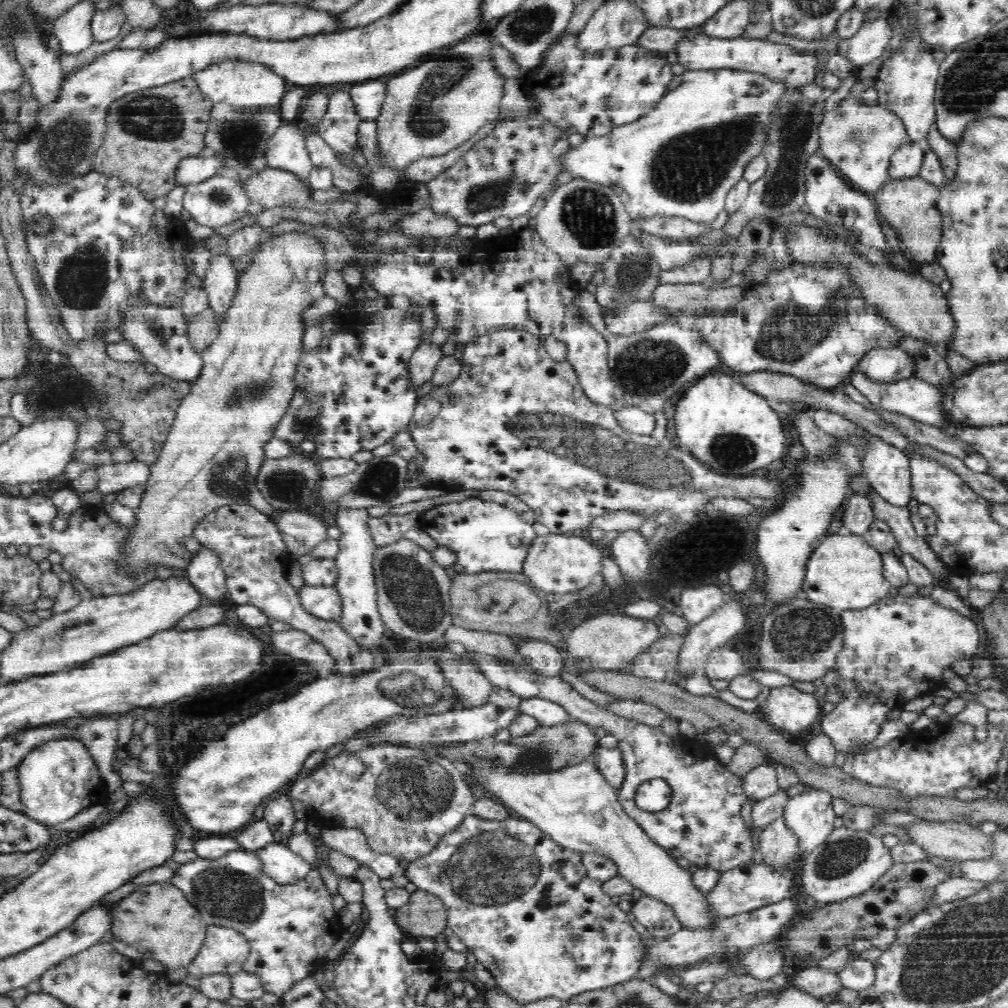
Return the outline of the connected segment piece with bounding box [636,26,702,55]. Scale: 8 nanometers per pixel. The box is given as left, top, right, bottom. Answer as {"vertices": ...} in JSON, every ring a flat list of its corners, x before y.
{"vertices":[[650,26,648,30,639,36,636,45,646,48,656,54,672,54,678,44,682,44,684,38,691,38,692,35,702,34,701,26,687,30,675,30,672,27]]}

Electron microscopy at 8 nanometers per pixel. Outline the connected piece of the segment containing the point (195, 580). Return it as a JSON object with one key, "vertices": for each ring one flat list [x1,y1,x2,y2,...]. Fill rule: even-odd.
{"vertices":[[202,546,196,556,192,556,190,564,184,572,195,590,200,592,204,603,219,603,226,589,226,576,219,555,208,546]]}

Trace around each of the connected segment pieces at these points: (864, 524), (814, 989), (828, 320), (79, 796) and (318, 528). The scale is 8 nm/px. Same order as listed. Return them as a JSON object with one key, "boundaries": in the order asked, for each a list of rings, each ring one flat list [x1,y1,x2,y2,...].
{"boundaries":[[[850,493,847,510,842,517,842,533,864,535,875,518,872,499,868,493]],[[804,967,799,969,796,974,789,974,789,980,798,990,807,994,822,998,829,994,838,993,842,988,840,975,816,967]],[[791,262,781,271,772,271,765,283,744,289,740,301,728,314,708,314,692,318,706,344,718,352,721,367,733,372,768,372,789,374,822,389,839,389,867,351,878,347,898,347,904,332,899,332,886,318,874,314,874,305,862,302,862,293,850,286,846,270,818,270,818,265,798,266]],[[51,739,32,749,18,766,23,813,43,825,64,822,85,807,106,805,111,791,95,768,94,757,78,739]],[[286,510,281,513,278,518,272,518,272,520,280,529,292,559,302,560,322,540,329,538,321,518,298,510]]]}

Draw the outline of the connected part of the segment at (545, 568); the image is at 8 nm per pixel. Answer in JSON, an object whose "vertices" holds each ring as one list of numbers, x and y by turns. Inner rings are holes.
{"vertices":[[546,534,538,535,534,538,534,543,530,546,522,573,528,579,528,583,536,589,540,589,547,594,555,594,560,596,570,592,580,591,580,588,586,588,586,584,591,584,600,579,602,569,602,559,604,554,609,556,607,546,602,543,592,542,587,537,578,534]]}

